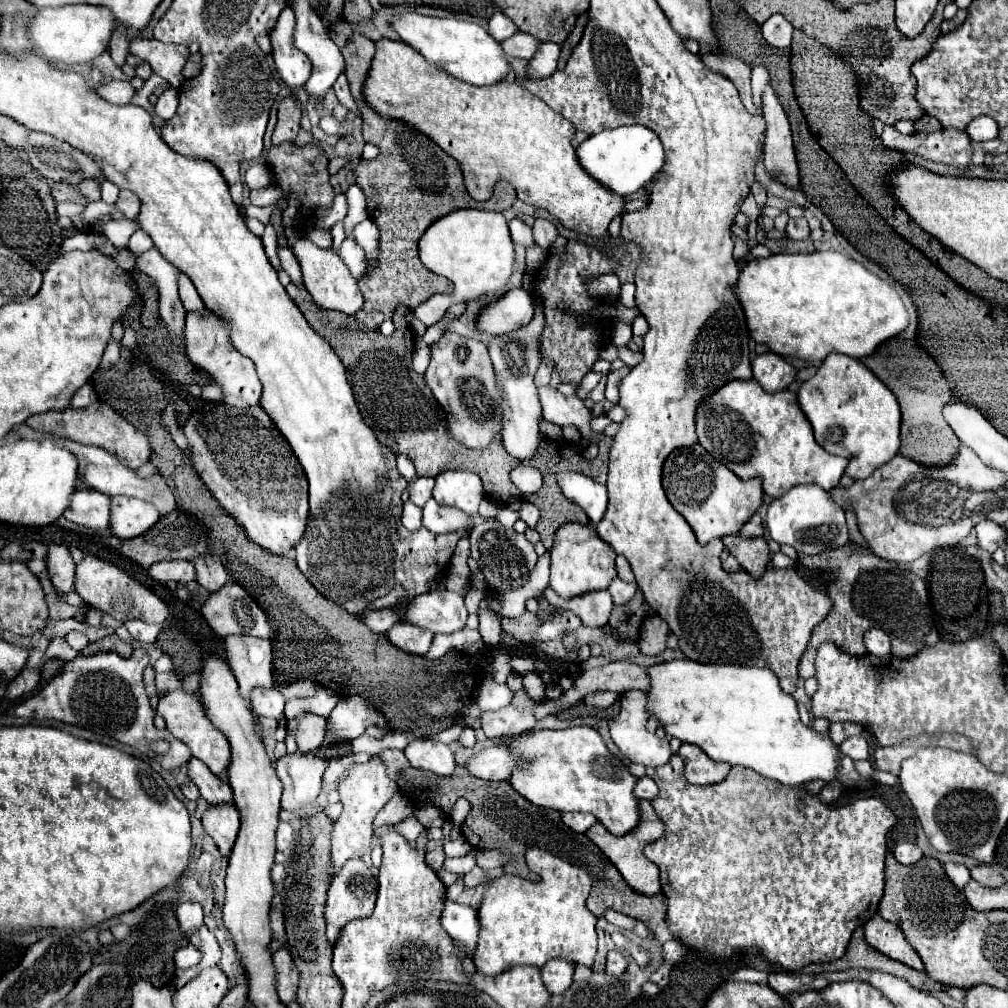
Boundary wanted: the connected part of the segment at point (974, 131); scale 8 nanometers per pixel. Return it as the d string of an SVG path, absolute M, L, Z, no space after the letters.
M981 115L981 117L977 117L977 119L973 119L969 123L969 127L965 129L965 133L969 135L971 141L981 141L983 143L983 141L995 139L997 133L999 133L999 129L997 129L997 123L991 117Z

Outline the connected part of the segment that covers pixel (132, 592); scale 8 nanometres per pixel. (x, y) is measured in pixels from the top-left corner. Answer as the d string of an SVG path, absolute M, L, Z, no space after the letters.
M85 557L77 565L77 575L75 575L75 589L81 595L81 599L103 613L109 613L111 617L119 621L129 621L129 619L141 619L145 623L163 623L169 617L167 605L153 595L149 589L145 589L141 583L131 579L125 571L119 567L97 559L97 557Z

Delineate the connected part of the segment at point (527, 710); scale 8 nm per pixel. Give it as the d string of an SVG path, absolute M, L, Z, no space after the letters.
M523 689L517 691L511 699L511 705L503 707L501 713L485 713L481 717L485 735L489 739L499 739L499 737L513 737L531 731L537 723L533 715L533 709L537 705L539 703L533 701Z

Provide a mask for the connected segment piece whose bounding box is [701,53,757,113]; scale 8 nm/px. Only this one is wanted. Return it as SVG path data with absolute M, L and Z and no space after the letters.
M703 53L701 59L709 69L729 77L735 83L747 111L757 113L757 109L751 101L753 97L751 97L751 67L749 65L745 65L741 59L735 59L735 57L729 57L729 55L717 57L717 53Z

